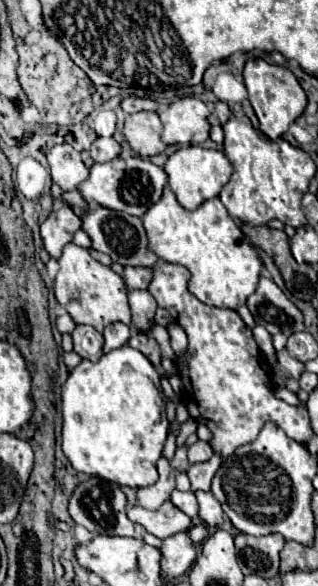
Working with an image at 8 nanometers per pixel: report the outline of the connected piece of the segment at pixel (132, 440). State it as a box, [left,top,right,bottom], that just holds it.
[62,345,168,489]

